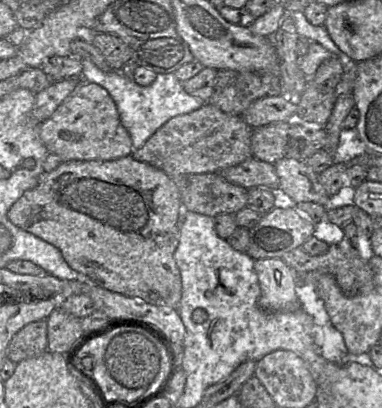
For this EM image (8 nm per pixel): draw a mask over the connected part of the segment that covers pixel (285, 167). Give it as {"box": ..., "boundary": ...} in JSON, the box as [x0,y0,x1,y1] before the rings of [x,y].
{"box":[275,158,330,205],"boundary":[[[283,158],[275,162],[278,188],[296,203],[313,202],[324,205],[330,198],[318,180],[318,174],[305,161]]]}

